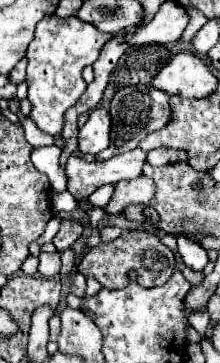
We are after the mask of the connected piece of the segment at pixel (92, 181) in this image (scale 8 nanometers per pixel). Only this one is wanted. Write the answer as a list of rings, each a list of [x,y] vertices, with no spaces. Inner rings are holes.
[[[138,147],[128,153],[116,155],[108,161],[84,161],[72,155],[66,163],[68,191],[76,199],[90,197],[98,187],[106,183],[118,183],[120,179],[134,179],[142,173],[146,153]]]

